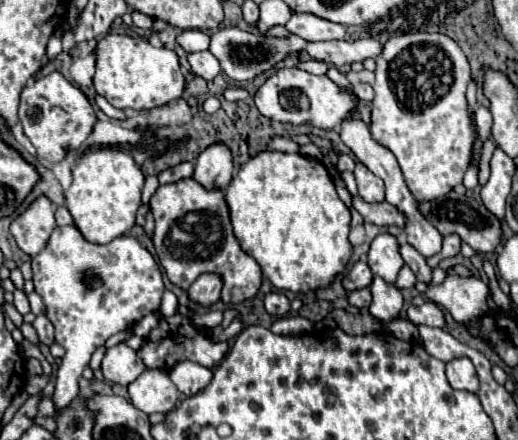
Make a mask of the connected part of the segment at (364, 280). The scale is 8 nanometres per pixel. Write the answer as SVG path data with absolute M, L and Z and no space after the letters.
M357 261L349 273L343 277L343 287L345 291L355 291L355 289L363 289L369 287L373 281L373 273L367 265L367 261Z

